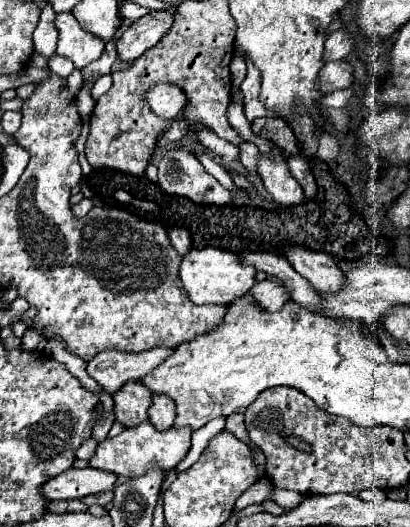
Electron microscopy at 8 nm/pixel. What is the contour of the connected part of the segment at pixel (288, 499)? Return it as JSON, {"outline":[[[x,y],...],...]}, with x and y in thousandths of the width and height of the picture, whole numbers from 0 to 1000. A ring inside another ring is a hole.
{"outline":[[[671,926],[666,930],[666,941],[661,941],[661,949],[671,949],[685,964],[695,964],[695,968],[710,968],[710,964],[720,964],[724,956],[734,956],[734,949],[739,949],[744,941],[734,941],[729,934],[710,934],[710,930],[680,930],[680,926]]]}

